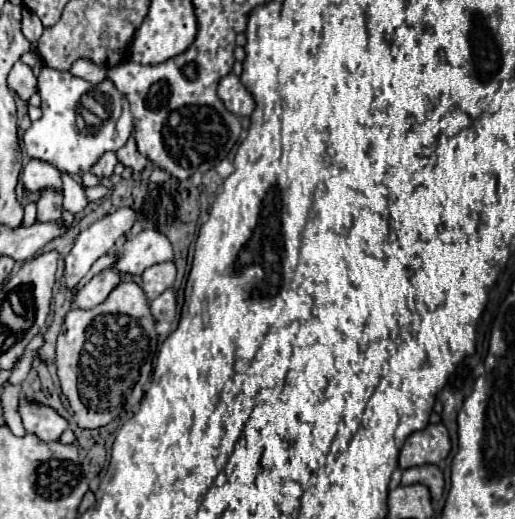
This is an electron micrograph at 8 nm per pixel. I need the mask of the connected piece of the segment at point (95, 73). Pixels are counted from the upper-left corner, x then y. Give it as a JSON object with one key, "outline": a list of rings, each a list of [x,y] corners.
{"outline":[[[78,59],[78,61],[72,65],[70,73],[72,73],[74,77],[80,77],[80,79],[92,83],[92,85],[98,85],[100,81],[106,79],[106,69],[94,65],[94,63],[86,61],[86,59]]]}

